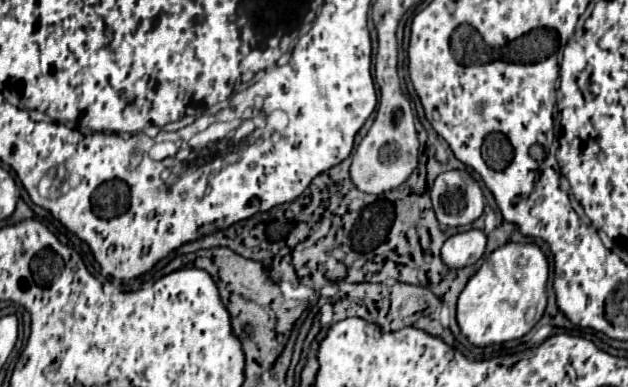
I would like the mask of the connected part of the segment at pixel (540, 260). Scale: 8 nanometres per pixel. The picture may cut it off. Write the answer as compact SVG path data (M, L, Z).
M507 242L499 246L485 258L483 266L469 278L459 296L457 322L461 332L475 346L501 344L525 336L545 312L547 276L549 262L537 244Z

